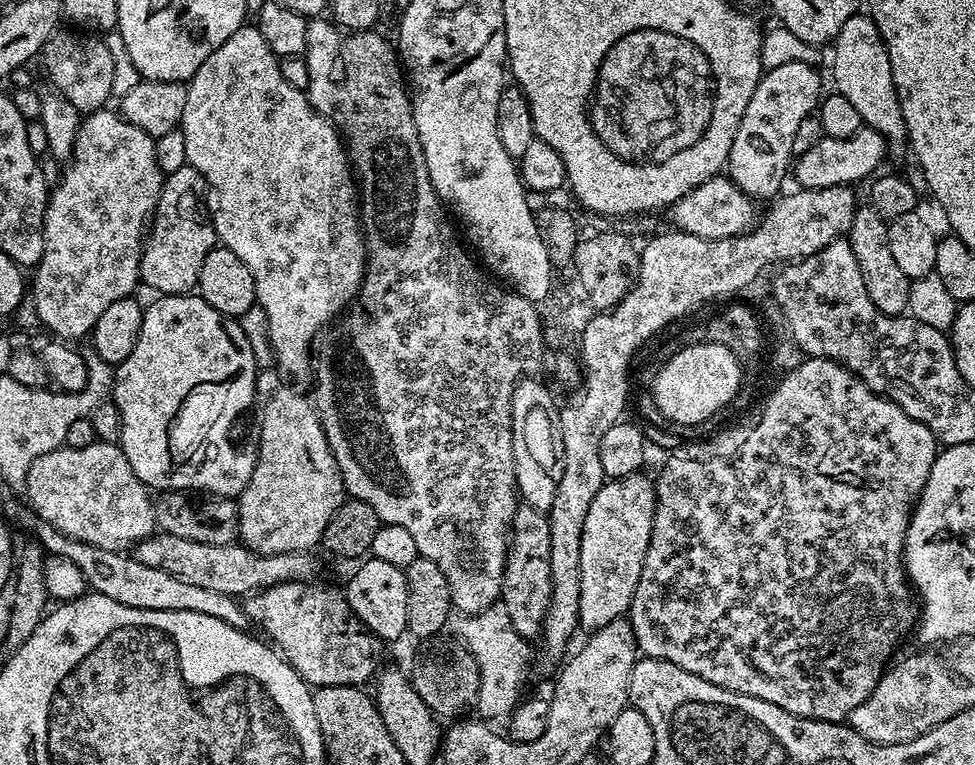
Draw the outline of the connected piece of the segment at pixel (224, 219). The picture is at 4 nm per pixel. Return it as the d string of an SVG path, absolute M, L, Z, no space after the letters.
M256 26L234 30L234 34L230 34L230 38L226 38L226 42L222 42L222 46L218 46L218 50L214 50L214 54L210 54L202 66L198 66L186 87L186 110L182 110L178 131L182 138L186 138L187 165L198 170L207 184L207 209L216 231L216 239L223 247L234 250L234 254L246 262L250 274L254 274L256 303L259 311L264 311L264 320L268 323L268 344L276 355L275 367L288 378L304 376L307 372L309 375L314 368L314 345L318 337L359 297L360 283L364 281L366 271L364 233L360 227L358 207L358 180L354 175L352 161L348 158L348 149L335 126L308 100L307 91L296 89L283 78L278 57Z

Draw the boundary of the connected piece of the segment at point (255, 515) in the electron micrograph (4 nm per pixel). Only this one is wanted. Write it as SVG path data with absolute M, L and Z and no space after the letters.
M261 367L256 374L256 403L260 445L256 451L254 474L250 482L241 490L236 504L239 520L239 543L252 552L266 554L290 554L291 552L311 553L312 547L324 539L324 531L346 499L344 478L328 439L320 417L316 415L313 401L308 400L295 388L291 379L285 378L275 367Z

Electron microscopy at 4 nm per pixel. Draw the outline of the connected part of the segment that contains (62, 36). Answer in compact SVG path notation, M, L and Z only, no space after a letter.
M80 30L72 32L57 31L49 38L42 51L44 68L53 89L64 96L66 101L77 108L81 114L99 112L108 99L113 99L114 58L107 49L105 41L96 34L85 34Z

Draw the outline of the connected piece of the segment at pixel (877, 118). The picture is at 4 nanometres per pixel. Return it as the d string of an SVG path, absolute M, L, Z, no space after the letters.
M859 12L848 18L836 35L832 50L832 80L836 83L833 84L835 91L840 92L842 98L847 98L857 108L867 127L882 134L893 157L902 155L906 152L908 131L894 86L894 74L890 70L889 52L871 15Z

